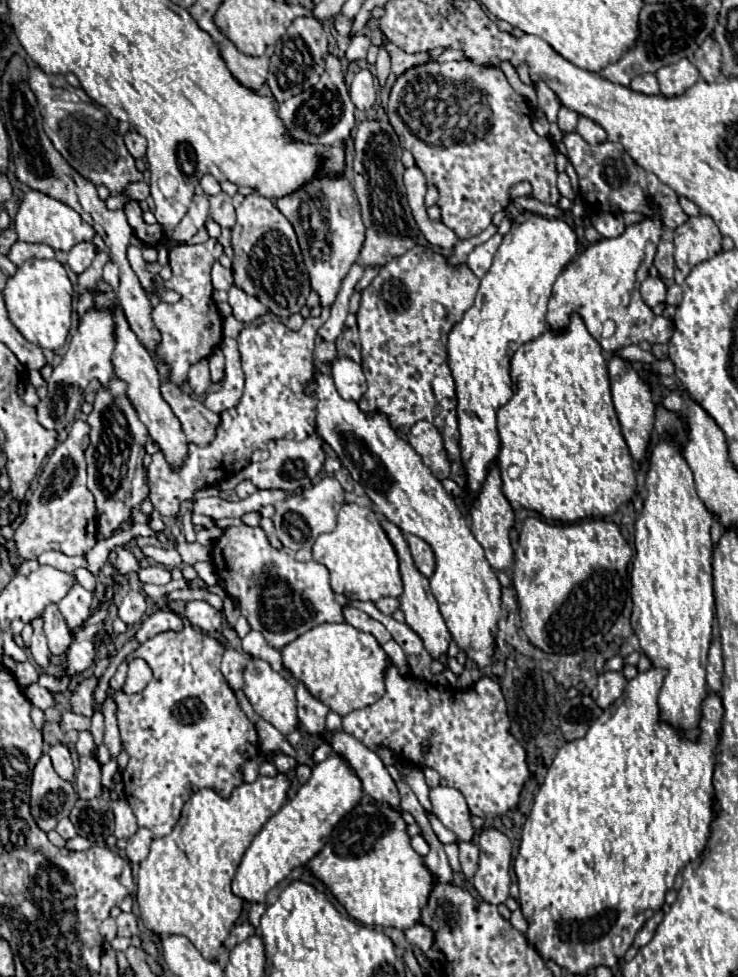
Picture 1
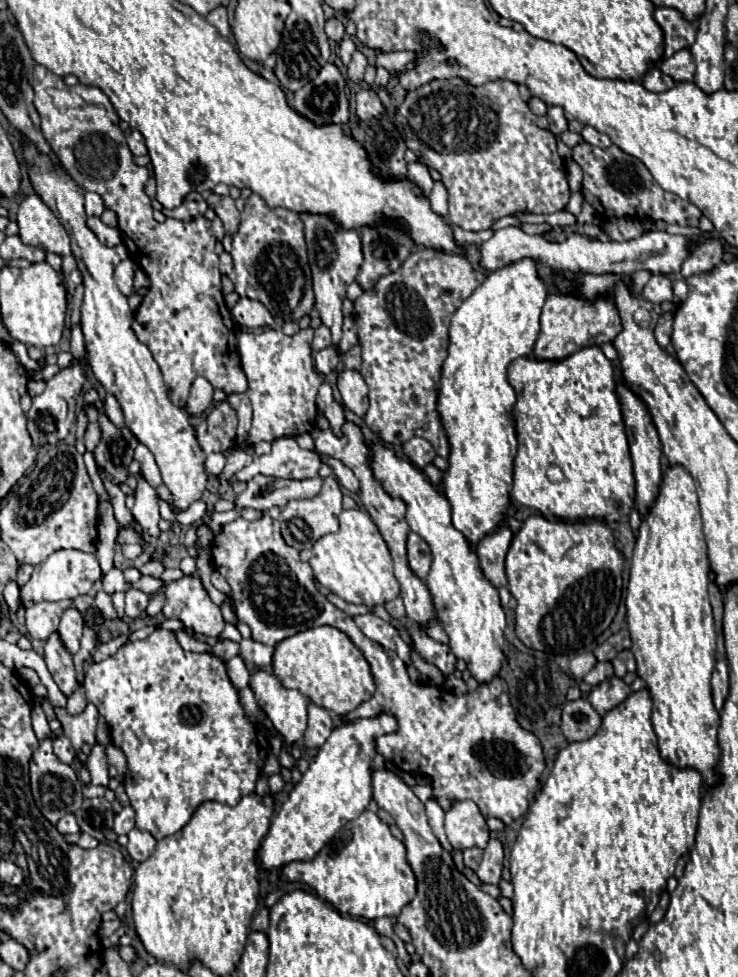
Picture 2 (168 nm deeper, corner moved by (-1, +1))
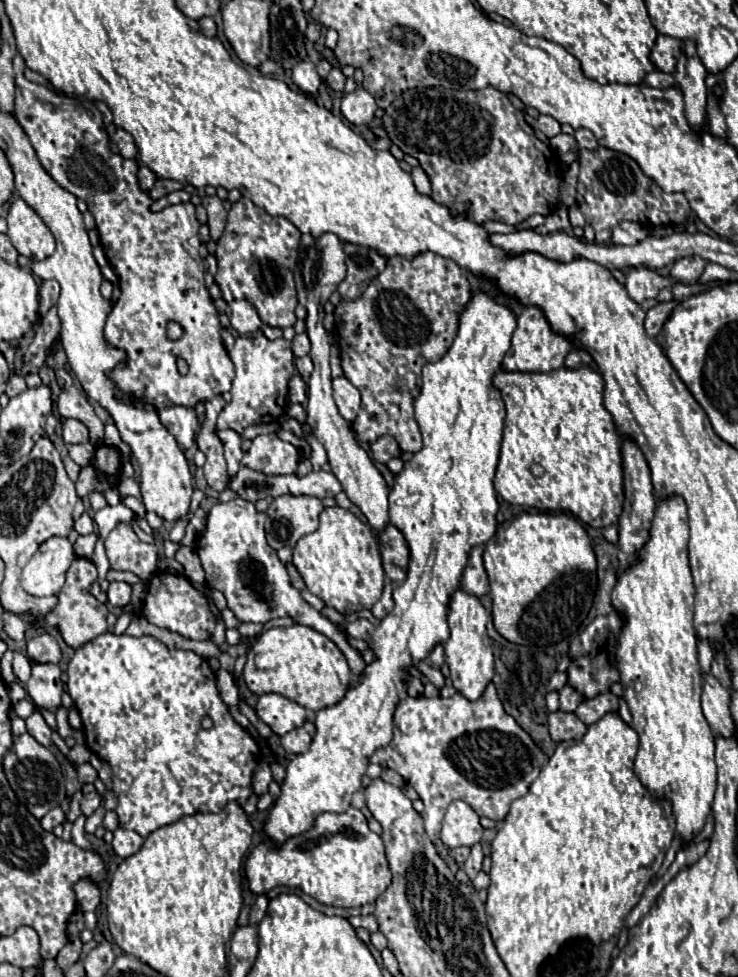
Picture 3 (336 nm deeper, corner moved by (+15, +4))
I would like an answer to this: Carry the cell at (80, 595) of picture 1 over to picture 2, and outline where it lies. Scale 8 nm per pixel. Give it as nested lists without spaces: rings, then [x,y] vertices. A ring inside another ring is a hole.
[[[68,608],[62,614],[60,620],[60,628],[58,634],[64,642],[64,646],[70,650],[70,654],[76,654],[80,648],[80,638],[82,638],[82,626],[84,626],[84,618],[76,608]]]

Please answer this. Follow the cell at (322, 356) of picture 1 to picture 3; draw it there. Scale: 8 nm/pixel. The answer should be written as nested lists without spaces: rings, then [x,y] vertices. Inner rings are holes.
[[[300,357],[300,359],[296,359],[296,369],[298,369],[300,377],[302,377],[304,381],[308,381],[308,379],[310,379],[310,373],[312,373],[312,359],[310,359],[310,357]]]

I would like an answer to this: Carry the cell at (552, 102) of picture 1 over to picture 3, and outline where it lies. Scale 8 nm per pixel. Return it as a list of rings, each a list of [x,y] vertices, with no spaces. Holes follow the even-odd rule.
[[[540,115],[538,117],[538,129],[546,135],[546,137],[556,137],[560,133],[560,123],[554,117],[548,115]]]

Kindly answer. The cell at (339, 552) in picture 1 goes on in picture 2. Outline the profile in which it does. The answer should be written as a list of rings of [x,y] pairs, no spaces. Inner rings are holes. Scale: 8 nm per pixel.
[[[344,510],[340,514],[340,530],[322,536],[312,550],[314,554],[310,558],[310,566],[316,580],[346,602],[378,606],[400,594],[400,584],[392,572],[388,546],[366,510]]]

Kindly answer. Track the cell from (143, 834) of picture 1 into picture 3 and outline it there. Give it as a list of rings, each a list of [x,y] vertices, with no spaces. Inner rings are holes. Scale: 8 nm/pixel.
[[[118,827],[114,831],[112,847],[124,859],[130,857],[130,855],[134,855],[142,847],[142,843],[144,843],[144,839],[136,831],[128,831],[128,829],[122,829],[122,827]]]

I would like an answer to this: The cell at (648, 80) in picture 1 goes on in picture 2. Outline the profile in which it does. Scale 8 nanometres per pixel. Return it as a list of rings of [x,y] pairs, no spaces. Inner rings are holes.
[[[652,68],[644,74],[642,86],[650,92],[664,92],[664,90],[670,90],[674,86],[674,80],[670,76],[662,74],[658,68]]]

